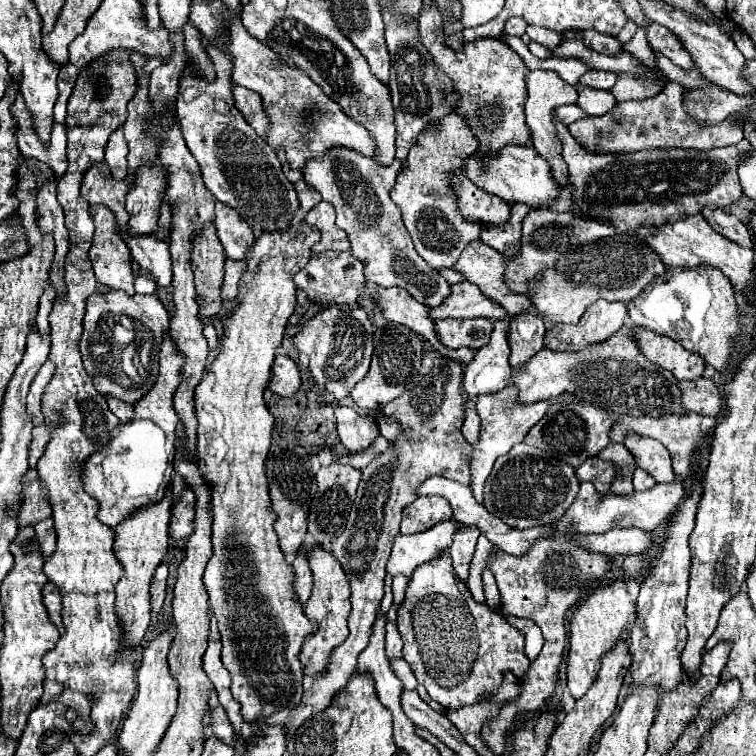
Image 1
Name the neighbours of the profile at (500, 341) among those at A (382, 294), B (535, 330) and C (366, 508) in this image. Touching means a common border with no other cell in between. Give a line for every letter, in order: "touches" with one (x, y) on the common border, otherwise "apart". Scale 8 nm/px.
A: touches (471, 361)
B: touches (509, 346)
C: touches (462, 382)

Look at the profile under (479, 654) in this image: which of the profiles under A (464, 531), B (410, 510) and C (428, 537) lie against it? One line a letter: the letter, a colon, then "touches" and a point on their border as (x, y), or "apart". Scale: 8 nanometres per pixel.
A: touches (453, 567)
B: apart
C: touches (426, 562)

